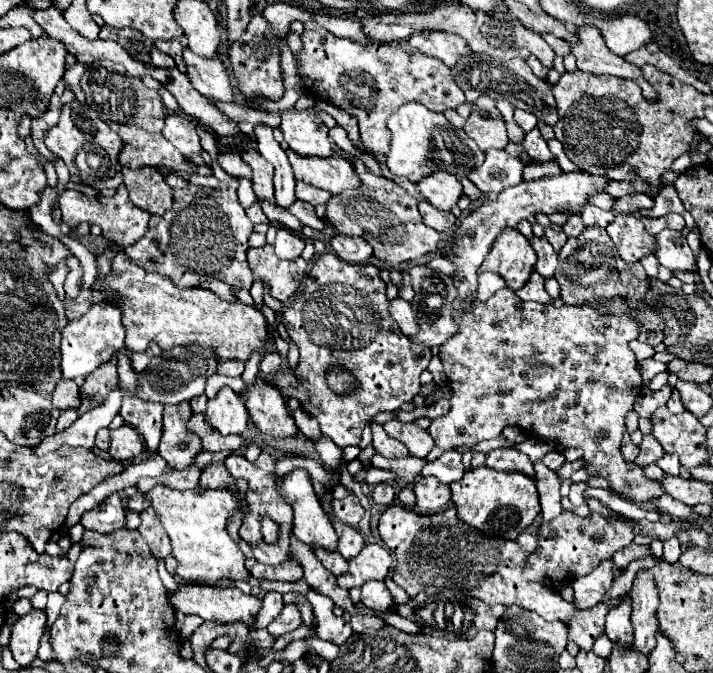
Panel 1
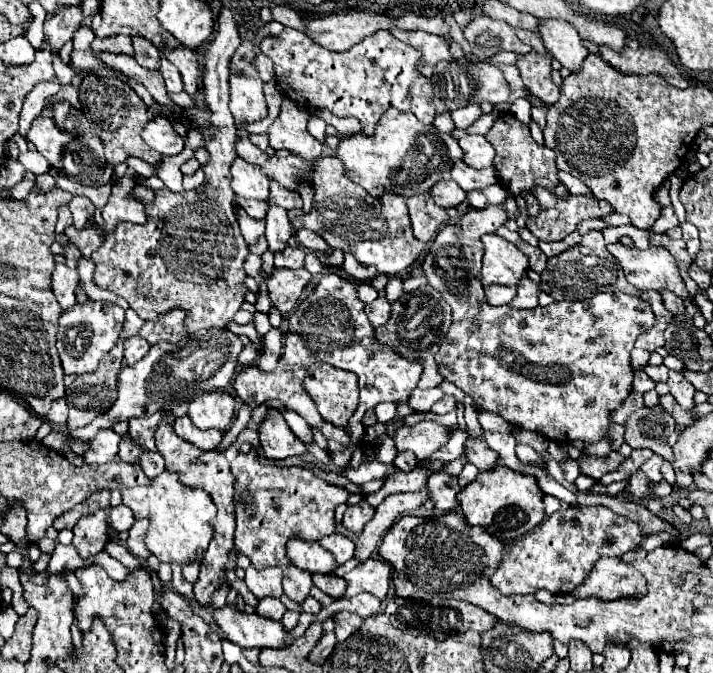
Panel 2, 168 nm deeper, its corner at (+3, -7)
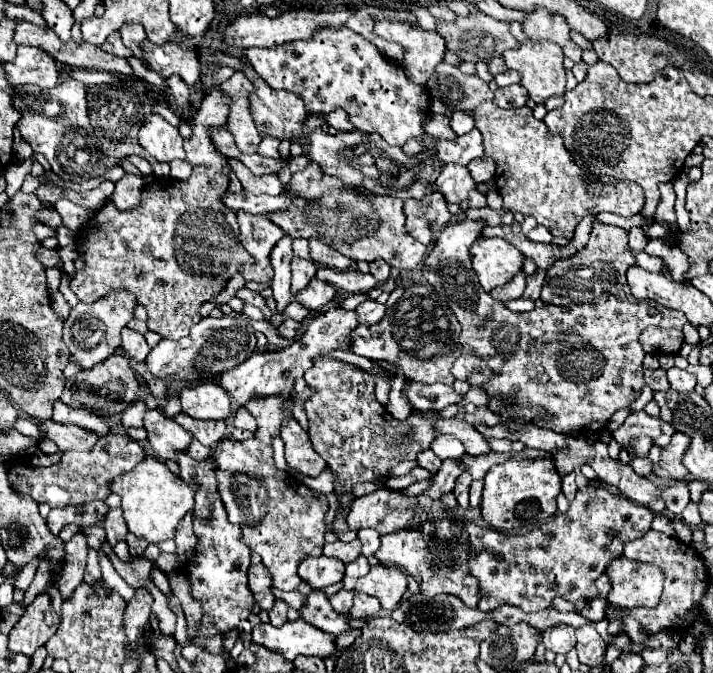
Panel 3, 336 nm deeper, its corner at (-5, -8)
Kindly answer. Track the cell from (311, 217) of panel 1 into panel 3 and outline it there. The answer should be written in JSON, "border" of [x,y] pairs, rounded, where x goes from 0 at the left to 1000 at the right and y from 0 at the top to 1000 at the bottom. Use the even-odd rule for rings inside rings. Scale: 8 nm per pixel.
{"border":[[[433,355],[433,367],[436,367],[436,385],[445,391],[445,394],[459,394],[459,397],[467,397],[467,400],[489,400],[492,397],[492,388],[478,379],[473,370],[461,367],[459,361],[447,358],[447,355]]]}

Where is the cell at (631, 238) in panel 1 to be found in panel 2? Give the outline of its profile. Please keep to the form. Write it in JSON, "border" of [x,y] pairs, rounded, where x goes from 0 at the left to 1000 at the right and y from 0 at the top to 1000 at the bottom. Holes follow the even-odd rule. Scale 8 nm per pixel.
{"border":[[[871,360],[854,363],[854,374],[868,386],[874,407],[885,425],[893,431],[938,431],[947,440],[958,446],[969,446],[947,383],[938,377],[938,371],[924,366],[910,366],[910,371],[896,368],[879,368]]]}

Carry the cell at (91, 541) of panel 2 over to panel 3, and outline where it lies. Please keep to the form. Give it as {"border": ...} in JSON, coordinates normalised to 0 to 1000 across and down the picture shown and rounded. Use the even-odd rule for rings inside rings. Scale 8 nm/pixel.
{"border":[[[114,789],[97,807],[91,807],[91,863],[86,863],[86,881],[91,881],[91,890],[97,890],[105,872],[116,866],[122,822],[122,795]]]}

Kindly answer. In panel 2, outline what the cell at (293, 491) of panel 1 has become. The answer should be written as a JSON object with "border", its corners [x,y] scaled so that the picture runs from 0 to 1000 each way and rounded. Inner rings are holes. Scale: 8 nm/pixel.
{"border":[[[405,802],[403,808],[403,829],[411,841],[431,847],[436,853],[464,853],[473,844],[473,835],[464,820],[453,817],[447,805],[431,802]]]}

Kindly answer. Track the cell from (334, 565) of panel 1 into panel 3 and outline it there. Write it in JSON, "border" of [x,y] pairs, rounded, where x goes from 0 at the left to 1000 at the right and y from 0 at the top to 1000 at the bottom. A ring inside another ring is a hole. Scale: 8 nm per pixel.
{"border":[[[478,875],[478,878],[473,878],[473,881],[467,881],[467,884],[461,887],[461,896],[464,896],[464,902],[467,902],[473,911],[489,911],[492,896],[495,896],[495,878]]]}

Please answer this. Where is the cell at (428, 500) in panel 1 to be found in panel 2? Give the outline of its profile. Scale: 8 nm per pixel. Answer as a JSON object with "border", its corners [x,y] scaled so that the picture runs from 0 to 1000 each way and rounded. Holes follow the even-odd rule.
{"border":[[[610,701],[599,713],[599,728],[613,758],[635,761],[644,752],[641,734],[647,725],[641,719],[641,707],[627,704],[627,701]]]}

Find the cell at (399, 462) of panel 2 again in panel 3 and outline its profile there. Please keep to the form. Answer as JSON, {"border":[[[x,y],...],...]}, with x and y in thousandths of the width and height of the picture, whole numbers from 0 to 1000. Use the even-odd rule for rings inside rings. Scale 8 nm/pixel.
{"border":[[[599,667],[599,670],[585,676],[585,691],[599,697],[599,700],[604,700],[604,703],[610,703],[619,694],[619,682],[604,667]]]}

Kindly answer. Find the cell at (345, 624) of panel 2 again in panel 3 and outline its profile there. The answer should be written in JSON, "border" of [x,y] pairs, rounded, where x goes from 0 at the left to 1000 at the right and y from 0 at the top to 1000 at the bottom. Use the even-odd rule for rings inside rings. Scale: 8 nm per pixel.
{"border":[[[442,878],[439,884],[431,887],[431,902],[422,908],[422,917],[431,926],[442,929],[445,935],[459,938],[459,941],[464,941],[470,947],[475,947],[478,941],[492,935],[492,929],[489,929],[492,917],[489,914],[478,914],[478,911],[473,914],[467,908],[467,902],[461,899],[461,890],[456,887],[453,878]]]}

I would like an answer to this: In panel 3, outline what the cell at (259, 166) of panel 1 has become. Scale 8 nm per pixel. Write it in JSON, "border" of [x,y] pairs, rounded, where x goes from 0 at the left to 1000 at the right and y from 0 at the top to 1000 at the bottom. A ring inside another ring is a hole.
{"border":[[[324,239],[324,251],[332,260],[332,266],[338,269],[341,281],[349,287],[391,290],[397,284],[397,275],[388,260],[355,260],[355,257],[349,257],[349,251],[344,245],[338,245],[338,239]]]}

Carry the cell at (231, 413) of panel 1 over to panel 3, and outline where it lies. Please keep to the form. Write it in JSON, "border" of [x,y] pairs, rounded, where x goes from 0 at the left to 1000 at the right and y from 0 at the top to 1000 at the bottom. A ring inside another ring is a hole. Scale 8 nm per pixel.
{"border":[[[276,572],[254,578],[251,584],[257,611],[273,623],[316,626],[324,617],[324,593],[307,572]]]}

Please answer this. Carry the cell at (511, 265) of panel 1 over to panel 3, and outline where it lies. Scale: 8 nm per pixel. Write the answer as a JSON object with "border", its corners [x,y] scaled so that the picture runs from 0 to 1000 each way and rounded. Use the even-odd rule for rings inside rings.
{"border":[[[675,352],[661,370],[663,400],[680,432],[711,423],[725,406],[734,403],[734,376],[700,352]]]}

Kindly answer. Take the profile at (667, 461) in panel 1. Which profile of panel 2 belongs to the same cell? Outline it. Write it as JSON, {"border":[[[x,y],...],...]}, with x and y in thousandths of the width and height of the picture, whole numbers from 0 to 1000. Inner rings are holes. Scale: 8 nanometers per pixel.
{"border":[[[913,678],[905,689],[899,689],[899,701],[905,701],[905,707],[910,707],[913,716],[927,716],[927,689],[930,689],[930,681],[927,678]]]}

